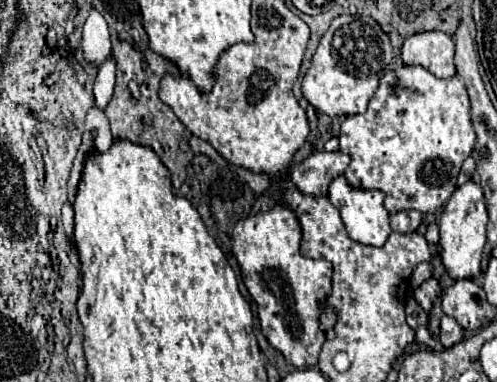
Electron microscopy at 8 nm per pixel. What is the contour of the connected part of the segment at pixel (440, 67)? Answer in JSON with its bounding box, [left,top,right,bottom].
[401,31,455,77]

